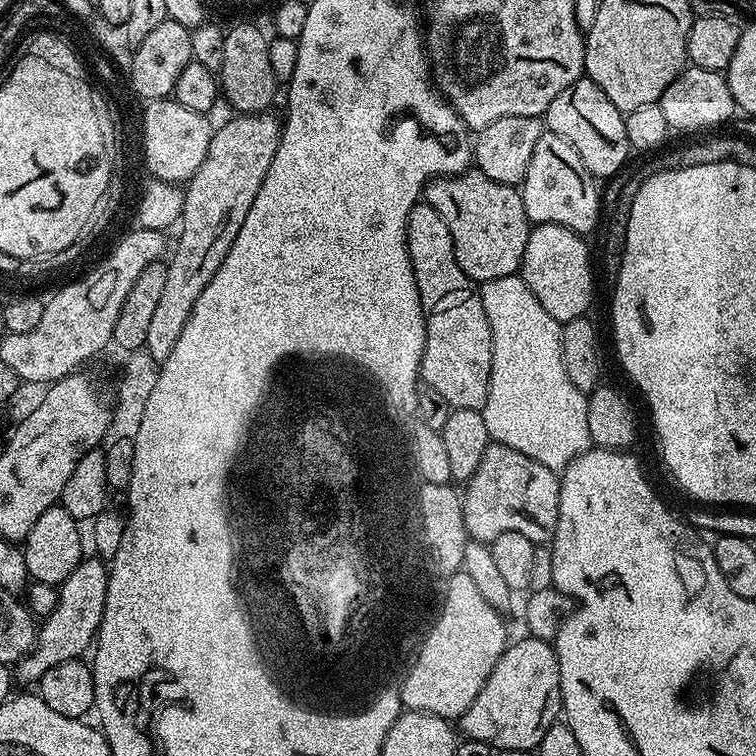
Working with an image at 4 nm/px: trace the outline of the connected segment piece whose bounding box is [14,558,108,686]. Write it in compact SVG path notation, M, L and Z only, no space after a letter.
M100 558L81 559L78 566L59 585L58 604L54 612L43 617L36 634L36 644L27 656L23 656L15 665L14 676L24 684L39 685L42 674L46 670L54 670L67 660L79 660L93 647L100 631L100 623L104 617L106 606L106 590L108 589L108 568Z

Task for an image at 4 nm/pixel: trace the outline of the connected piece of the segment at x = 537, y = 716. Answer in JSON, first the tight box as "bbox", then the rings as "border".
{"bbox":[458,635,562,752],"border":[[[525,635],[524,640],[513,639],[498,658],[494,670],[490,670],[488,680],[482,686],[478,698],[459,717],[458,728],[469,740],[486,742],[489,749],[505,748],[508,752],[528,752],[539,749],[542,738],[550,726],[557,723],[562,712],[560,702],[560,671],[556,649],[549,641],[536,636]]]}

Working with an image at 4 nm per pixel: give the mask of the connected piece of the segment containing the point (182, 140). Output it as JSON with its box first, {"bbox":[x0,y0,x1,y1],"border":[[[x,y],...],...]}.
{"bbox":[144,98,214,186],"border":[[[174,98],[149,100],[144,104],[150,122],[145,123],[147,131],[147,150],[150,154],[152,168],[178,186],[191,180],[192,176],[202,166],[202,158],[206,158],[206,150],[210,150],[214,124],[203,112],[189,110]]]}

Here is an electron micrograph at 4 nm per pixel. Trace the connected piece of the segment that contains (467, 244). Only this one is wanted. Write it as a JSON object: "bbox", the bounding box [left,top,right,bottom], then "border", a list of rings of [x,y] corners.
{"bbox":[422,170,530,282],"border":[[[469,170],[458,176],[440,176],[429,180],[422,196],[431,208],[442,214],[442,222],[446,222],[446,227],[450,229],[450,238],[454,238],[454,258],[458,258],[458,266],[462,266],[468,277],[477,282],[487,282],[519,273],[520,263],[524,260],[530,221],[524,197],[513,185],[494,182],[479,170]]]}

